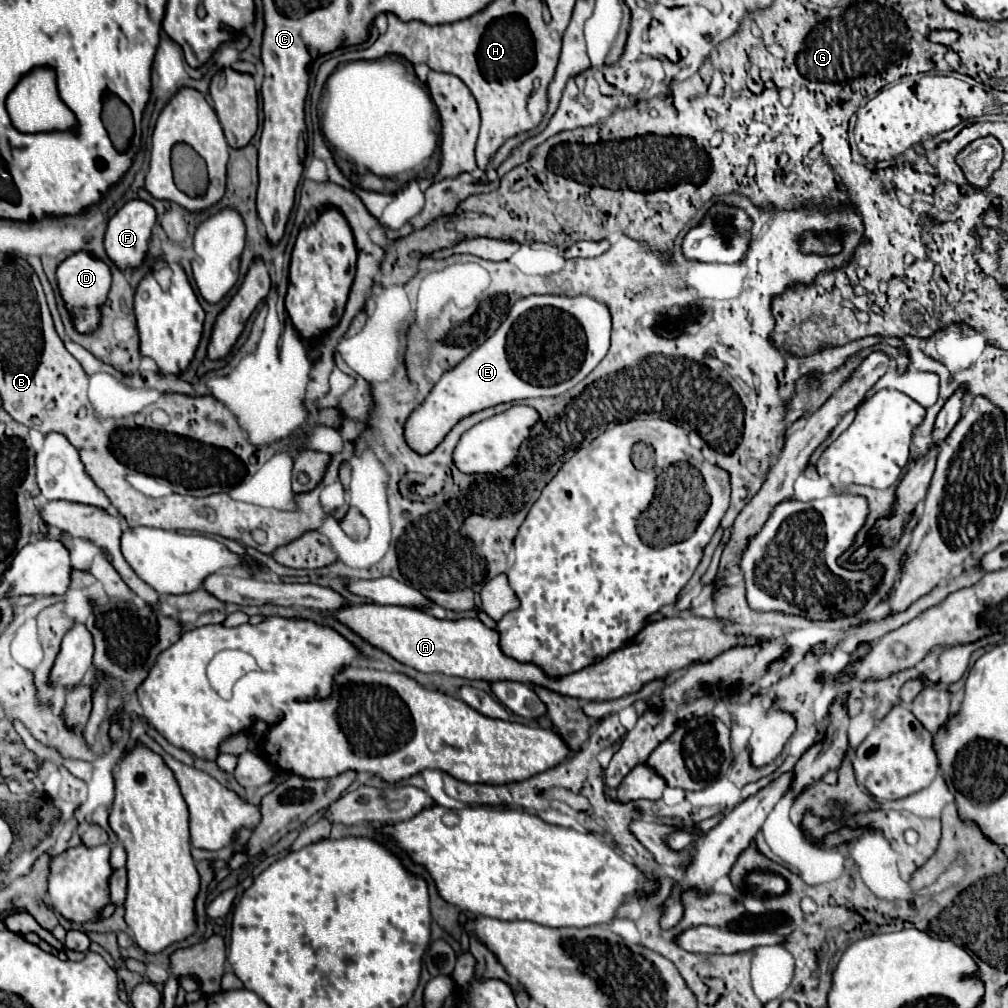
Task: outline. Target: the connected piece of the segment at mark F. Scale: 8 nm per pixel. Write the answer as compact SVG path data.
M130 199L108 221L104 245L108 257L120 267L138 267L148 251L156 211L142 199Z

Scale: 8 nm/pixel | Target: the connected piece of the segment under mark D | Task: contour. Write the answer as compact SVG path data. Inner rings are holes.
M78 251L78 253L66 257L58 265L56 277L58 277L58 287L62 293L62 299L68 307L68 311L74 315L76 331L90 333L92 329L96 329L100 323L100 305L104 303L104 297L108 295L110 279L112 279L108 265L102 259L98 259L86 251Z

